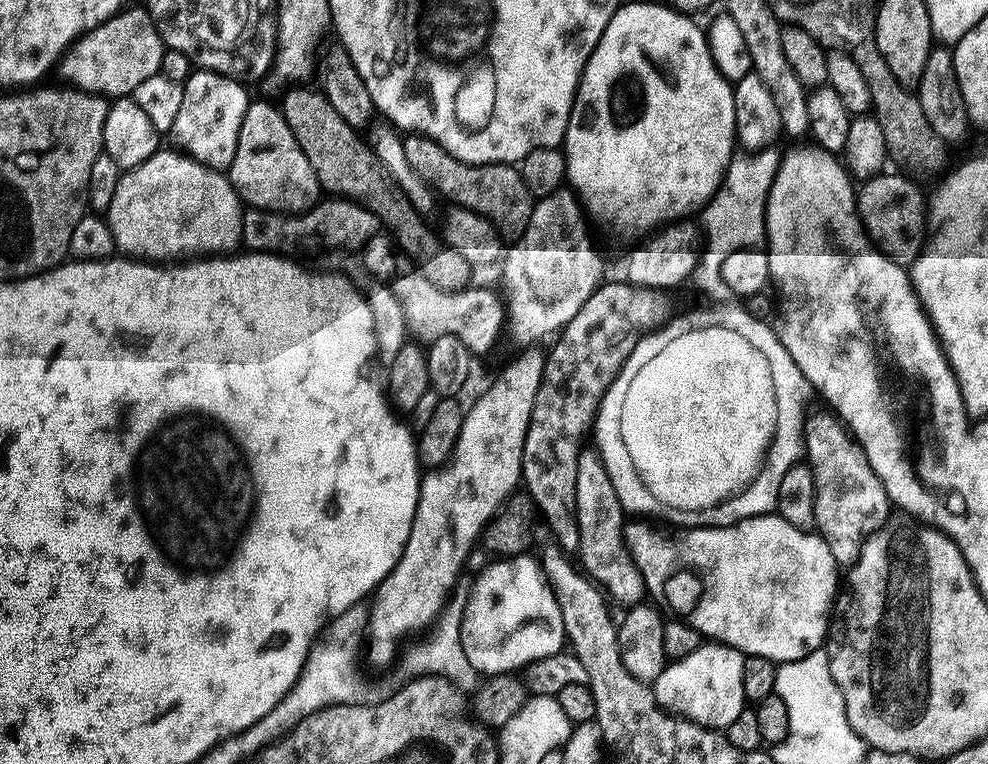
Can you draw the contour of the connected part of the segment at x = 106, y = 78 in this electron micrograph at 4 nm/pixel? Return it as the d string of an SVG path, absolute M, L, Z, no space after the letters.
M125 7L123 10L111 16L104 24L100 24L92 31L84 33L77 39L76 43L64 53L62 57L62 68L64 64L64 76L69 85L84 89L85 92L99 92L106 98L128 98L131 97L140 83L146 82L146 78L157 75L160 71L162 54L166 50L164 37L161 29L156 28L152 16L144 8Z

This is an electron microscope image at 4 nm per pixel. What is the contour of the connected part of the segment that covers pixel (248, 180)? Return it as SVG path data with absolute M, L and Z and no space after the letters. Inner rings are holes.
M253 99L249 103L238 130L238 150L234 150L234 162L226 169L226 175L232 181L232 189L245 205L267 208L270 212L303 214L322 196L320 183L316 180L314 170L310 170L310 162L306 162L306 154L302 154L302 146L298 146L298 138L294 138L294 130L286 126L283 111L264 100Z

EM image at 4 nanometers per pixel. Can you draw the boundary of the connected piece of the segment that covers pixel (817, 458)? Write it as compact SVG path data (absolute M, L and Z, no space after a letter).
M831 411L816 412L804 422L806 463L812 470L816 501L815 531L830 546L837 565L851 566L860 557L868 537L874 535L889 519L890 501L884 484L874 474L863 448L856 443L847 427Z

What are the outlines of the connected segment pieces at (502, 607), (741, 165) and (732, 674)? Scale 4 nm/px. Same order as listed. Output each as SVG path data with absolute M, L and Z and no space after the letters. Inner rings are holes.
M516 554L513 560L500 560L492 564L476 580L464 617L460 620L458 635L470 666L477 674L495 678L527 669L537 660L557 655L565 647L562 610L552 594L541 567L528 556Z
M775 147L757 152L737 155L728 165L724 174L724 183L719 192L708 201L703 209L704 228L708 231L708 244L712 253L708 260L712 266L719 265L728 253L741 248L755 249L756 244L766 236L766 209L768 207L768 192L776 180L776 171L782 159L781 153L776 153Z
M726 642L701 643L690 658L665 663L654 682L656 701L665 711L693 720L703 728L726 730L746 706L742 694L742 666L745 655Z

